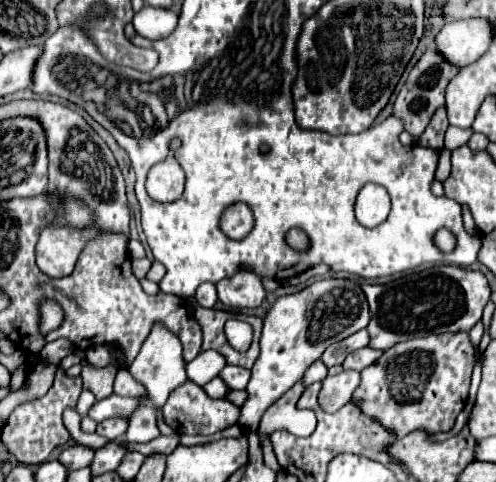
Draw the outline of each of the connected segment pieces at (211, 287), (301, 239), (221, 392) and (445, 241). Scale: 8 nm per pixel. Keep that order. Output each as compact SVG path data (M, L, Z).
M202 284L198 290L196 290L196 302L204 308L214 308L218 296L216 296L216 284Z
M294 228L292 230L292 242L290 246L296 250L296 252L306 252L310 248L310 240L308 240L308 234L304 230L298 230Z
M214 378L214 380L210 380L208 384L204 384L202 386L204 390L206 390L206 394L210 396L210 398L224 398L226 396L226 392L228 392L228 388L222 384L222 380L218 380L218 378Z
M441 228L434 236L435 244L442 252L451 252L456 246L456 237L446 228Z

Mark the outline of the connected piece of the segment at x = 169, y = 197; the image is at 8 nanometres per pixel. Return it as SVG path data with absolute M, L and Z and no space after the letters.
M168 156L164 162L154 165L147 176L146 190L149 196L158 198L160 202L174 202L184 192L185 174L182 166Z

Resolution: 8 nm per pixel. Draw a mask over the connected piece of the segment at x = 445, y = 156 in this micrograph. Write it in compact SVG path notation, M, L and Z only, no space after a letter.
M442 148L440 150L440 158L438 158L438 166L436 166L436 180L444 180L446 176L450 174L450 150L446 150L446 148Z

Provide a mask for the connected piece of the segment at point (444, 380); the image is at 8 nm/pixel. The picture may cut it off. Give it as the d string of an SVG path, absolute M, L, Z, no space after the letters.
M466 332L396 344L360 372L360 386L352 394L352 404L398 438L414 430L448 432L468 398L474 352Z

